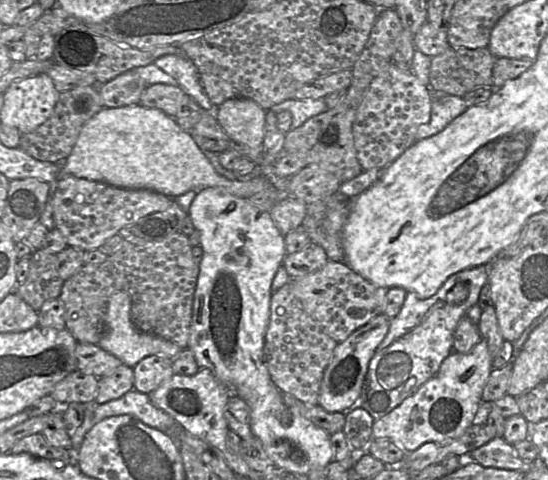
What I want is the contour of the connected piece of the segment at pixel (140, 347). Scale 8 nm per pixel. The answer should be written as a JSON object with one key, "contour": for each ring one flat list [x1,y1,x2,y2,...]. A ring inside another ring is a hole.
{"contour":[[124,291,114,293,110,298,107,309,105,332,97,344,101,349,114,355,122,364,133,369,148,356,165,356,174,360,183,350,168,340,137,330,131,321,130,312,131,298,129,294]]}

